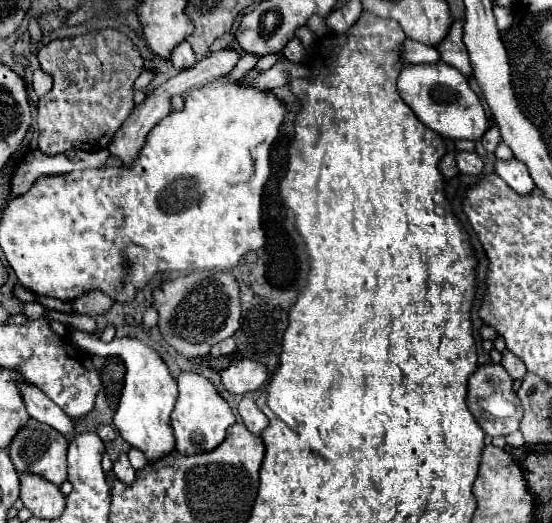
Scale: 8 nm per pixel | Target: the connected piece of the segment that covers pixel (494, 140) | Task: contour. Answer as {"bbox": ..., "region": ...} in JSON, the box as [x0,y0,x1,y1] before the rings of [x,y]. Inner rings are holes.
{"bbox":[482,115,502,153],"region":[[[490,115],[490,129],[486,131],[486,135],[484,135],[484,139],[482,139],[482,145],[486,147],[486,151],[488,151],[488,153],[494,153],[494,151],[496,151],[496,147],[498,147],[500,143],[502,143],[502,137],[500,137],[498,125],[496,125],[494,117]]]}

